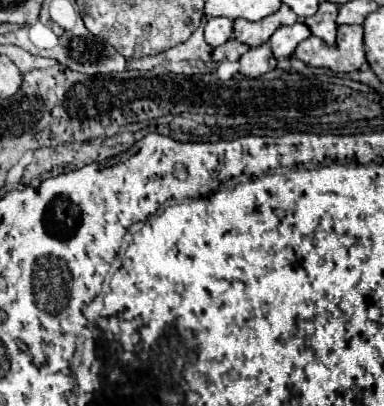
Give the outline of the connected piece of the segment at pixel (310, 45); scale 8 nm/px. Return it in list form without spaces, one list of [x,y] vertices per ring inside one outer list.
[[[339,26],[337,46],[329,46],[317,36],[309,36],[297,46],[295,56],[309,66],[321,66],[341,74],[355,72],[365,62],[363,26]]]

